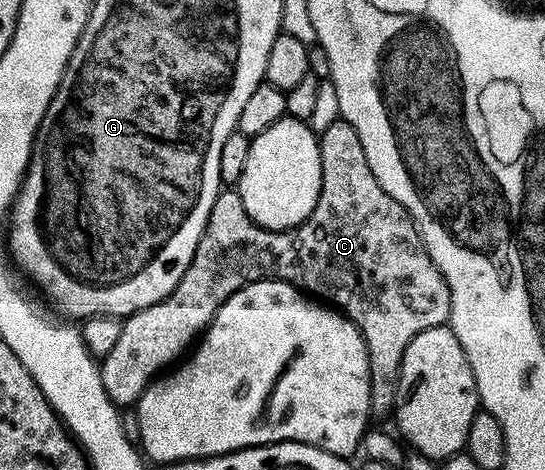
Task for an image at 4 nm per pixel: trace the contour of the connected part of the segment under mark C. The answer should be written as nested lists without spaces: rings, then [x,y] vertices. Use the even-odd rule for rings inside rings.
[[[344,121],[332,123],[320,132],[319,142],[319,197],[313,212],[299,226],[286,227],[283,231],[261,227],[247,213],[240,190],[223,189],[218,193],[215,205],[211,205],[211,217],[207,217],[203,237],[199,237],[195,257],[191,257],[191,265],[187,265],[187,273],[183,273],[179,285],[175,285],[167,298],[128,316],[121,324],[119,341],[115,341],[111,353],[100,360],[103,389],[107,389],[107,397],[111,397],[118,408],[125,409],[128,403],[129,406],[136,404],[154,376],[176,364],[194,346],[195,337],[213,322],[215,313],[225,304],[227,297],[260,279],[282,279],[332,305],[360,329],[369,354],[369,410],[374,416],[388,416],[394,410],[401,362],[407,347],[424,330],[448,324],[451,293],[443,273],[435,261],[431,261],[408,209],[388,195],[383,185],[379,185],[375,173],[371,173],[371,165],[367,165],[363,145],[352,125]]]

